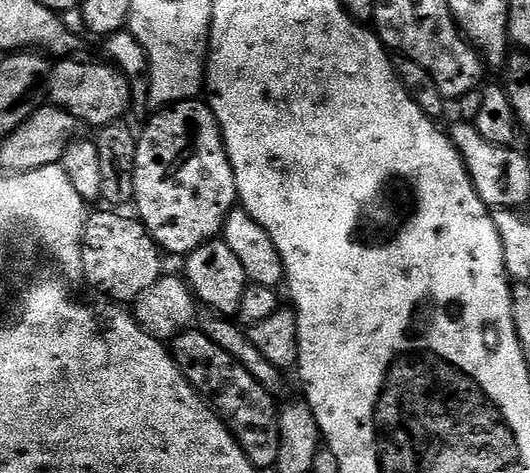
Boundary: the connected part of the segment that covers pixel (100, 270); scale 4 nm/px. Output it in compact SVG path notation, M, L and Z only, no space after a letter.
M119 211L107 212L111 213L92 212L87 218L83 232L83 275L88 286L91 284L119 301L131 303L164 276L165 257L142 221L134 216L122 217Z

